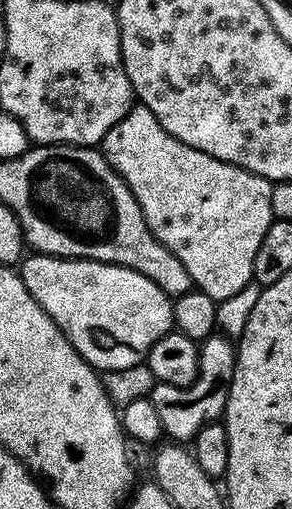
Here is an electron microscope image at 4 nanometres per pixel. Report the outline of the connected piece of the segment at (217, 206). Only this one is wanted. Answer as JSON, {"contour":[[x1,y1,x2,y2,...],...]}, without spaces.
{"contour":[[141,104,132,105,131,111,109,128,101,143,101,153,133,192,153,236,157,236,157,240,161,240,161,244,165,244,165,248,185,264,192,283,198,289,221,303,253,281,253,259,273,221,273,183,269,179,189,148,189,144,181,144,181,140,169,136,169,132,161,128,157,116]]}

